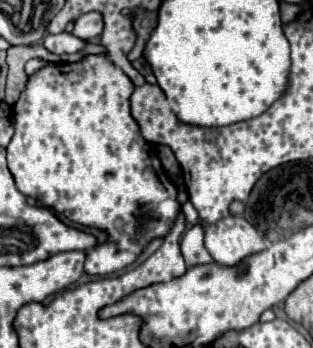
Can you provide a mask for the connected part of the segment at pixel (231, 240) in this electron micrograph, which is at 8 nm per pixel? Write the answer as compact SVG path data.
M190 201L182 206L182 210L188 223L203 226L205 248L217 264L235 266L249 254L267 248L265 238L243 216L227 216L215 224L205 224Z

